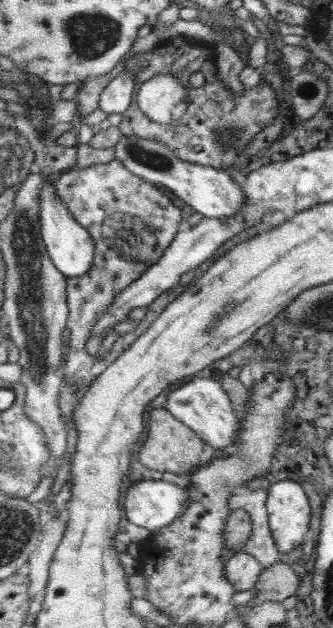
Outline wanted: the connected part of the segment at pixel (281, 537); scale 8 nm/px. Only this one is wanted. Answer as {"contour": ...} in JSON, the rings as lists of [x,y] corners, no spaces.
{"contour":[[[277,481],[268,486],[266,509],[271,536],[282,553],[293,552],[309,530],[311,509],[298,482]]]}

